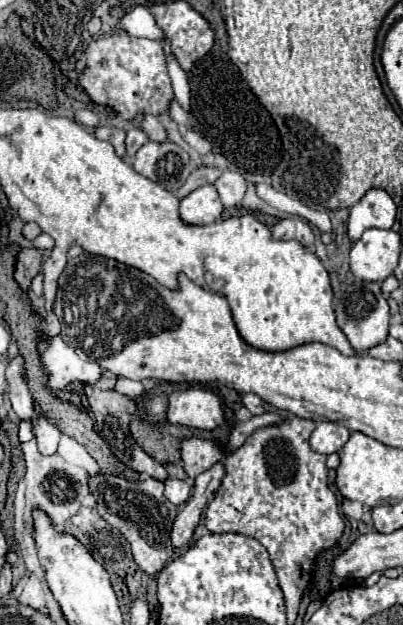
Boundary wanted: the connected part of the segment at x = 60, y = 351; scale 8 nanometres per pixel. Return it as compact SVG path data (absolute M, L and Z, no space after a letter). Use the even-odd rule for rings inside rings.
M39 330L37 352L41 366L47 376L47 388L63 390L71 382L95 384L103 378L103 370L97 362L81 360L71 346L67 346L61 336L45 336Z

